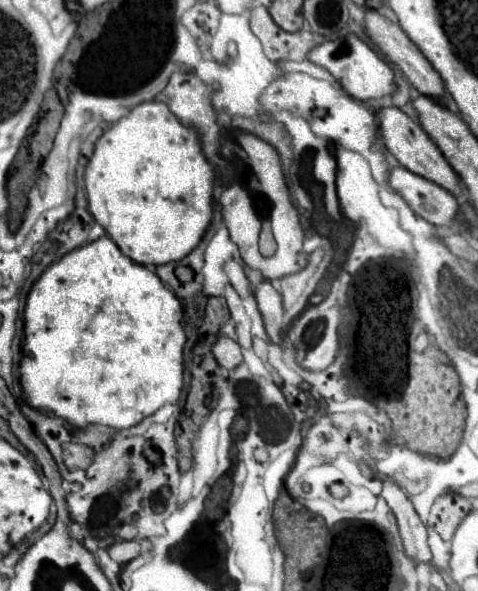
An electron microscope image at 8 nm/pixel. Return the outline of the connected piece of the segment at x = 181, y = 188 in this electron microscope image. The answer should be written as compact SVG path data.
M148 101L148 103L140 103L136 105L126 117L122 117L118 123L112 125L112 129L108 129L96 143L94 155L90 157L88 165L86 165L86 193L88 193L88 211L94 215L94 219L106 229L106 233L110 235L110 239L120 247L120 251L130 257L132 261L140 263L140 265L164 265L164 263L174 263L184 259L184 255L188 255L202 239L202 235L206 233L206 229L210 227L212 221L212 193L214 193L214 179L216 179L216 169L214 165L204 157L202 153L202 145L198 141L198 131L194 127L182 125L176 115L172 115L172 111L168 109L166 103L160 101Z

